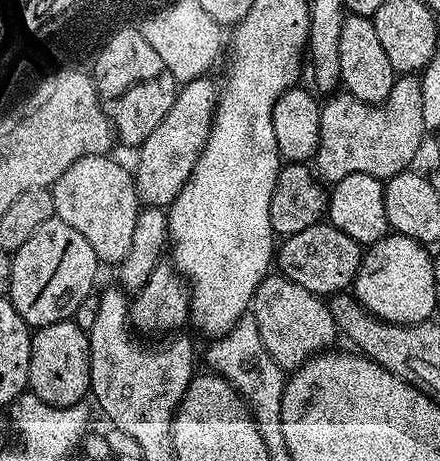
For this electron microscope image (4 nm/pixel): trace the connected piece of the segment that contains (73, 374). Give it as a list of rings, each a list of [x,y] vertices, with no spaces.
[[[73,319],[35,328],[30,339],[29,388],[44,403],[61,409],[79,404],[82,396],[90,393],[90,338],[87,330],[80,328]]]

